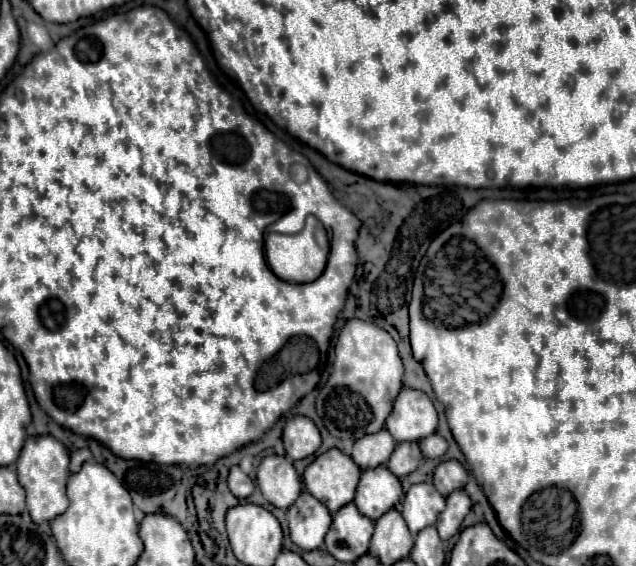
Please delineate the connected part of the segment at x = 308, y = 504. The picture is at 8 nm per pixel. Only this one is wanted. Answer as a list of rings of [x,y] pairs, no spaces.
[[[303,492],[287,510],[291,540],[301,550],[319,550],[323,546],[327,528],[331,528],[329,510],[309,492]]]

